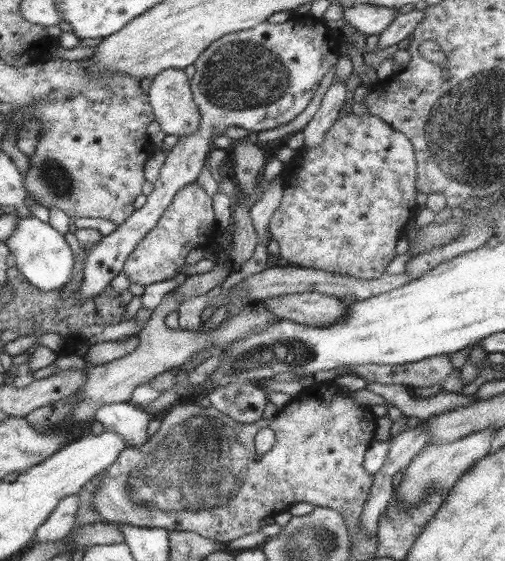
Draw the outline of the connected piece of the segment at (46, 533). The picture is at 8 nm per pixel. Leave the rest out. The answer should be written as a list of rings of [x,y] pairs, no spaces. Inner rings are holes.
[[[78,495],[63,498],[63,501],[60,501],[57,508],[55,508],[55,511],[50,514],[46,522],[37,530],[33,544],[62,541],[74,530],[80,504]]]

